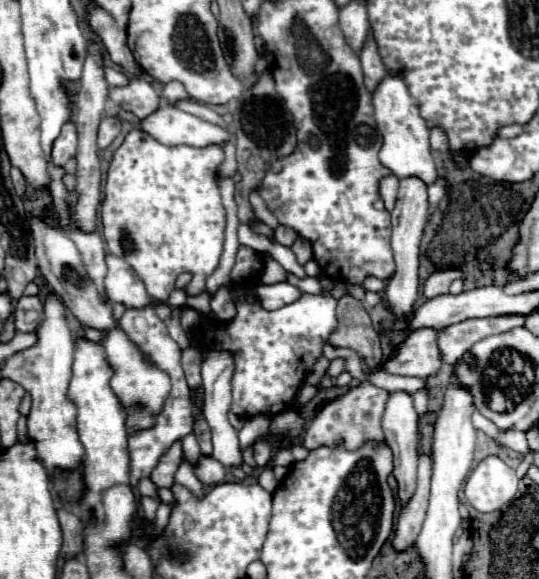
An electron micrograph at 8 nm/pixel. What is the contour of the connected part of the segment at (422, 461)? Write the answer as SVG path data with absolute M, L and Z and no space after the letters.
M426 414L420 424L422 440L418 446L418 488L412 496L412 500L406 504L406 508L398 516L398 524L392 538L392 548L396 552L408 550L416 536L420 534L426 508L428 508L428 496L430 496L430 476L432 476L432 434L434 434L434 416Z

